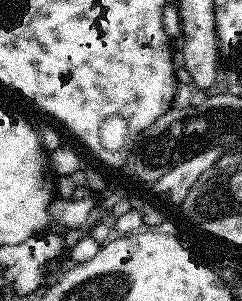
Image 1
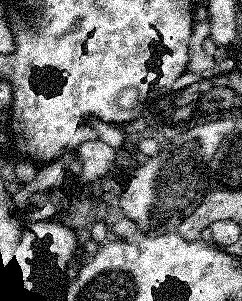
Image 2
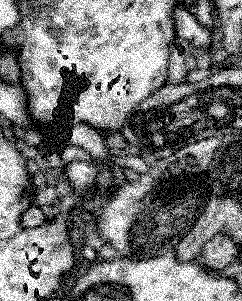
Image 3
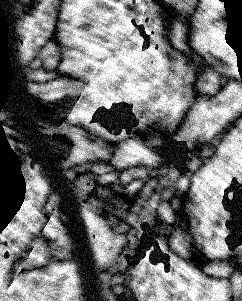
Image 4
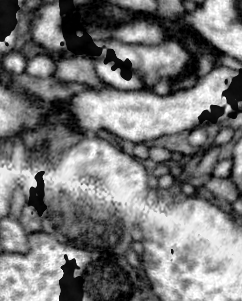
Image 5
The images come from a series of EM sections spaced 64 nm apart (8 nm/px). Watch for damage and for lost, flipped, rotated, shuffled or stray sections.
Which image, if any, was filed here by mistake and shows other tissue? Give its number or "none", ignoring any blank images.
none

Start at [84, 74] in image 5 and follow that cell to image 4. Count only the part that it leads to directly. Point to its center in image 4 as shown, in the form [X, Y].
[49, 52]

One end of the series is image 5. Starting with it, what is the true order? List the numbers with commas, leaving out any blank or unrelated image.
5, 4, 3, 2, 1

